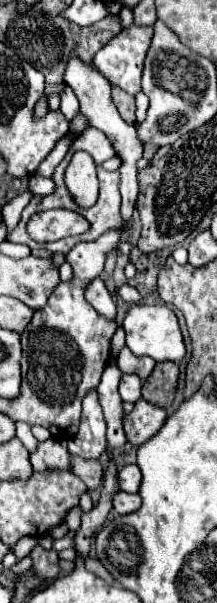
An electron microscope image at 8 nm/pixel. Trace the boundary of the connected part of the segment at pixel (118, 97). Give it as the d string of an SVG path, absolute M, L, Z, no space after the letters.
M112 84L112 100L120 112L120 116L128 122L128 124L134 124L134 112L136 112L136 106L134 106L134 98L130 94L124 94L118 86Z

